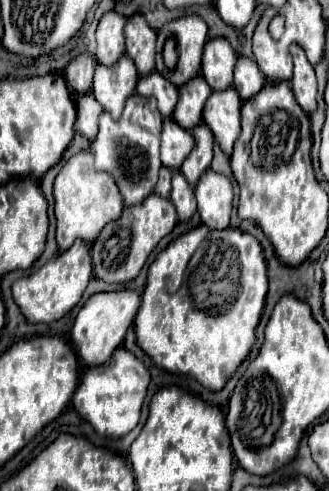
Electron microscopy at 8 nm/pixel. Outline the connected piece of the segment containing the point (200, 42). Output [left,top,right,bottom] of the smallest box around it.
[155,16,207,86]

